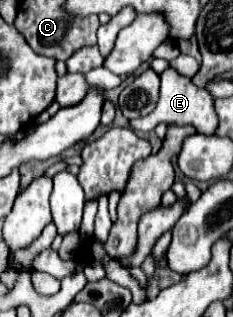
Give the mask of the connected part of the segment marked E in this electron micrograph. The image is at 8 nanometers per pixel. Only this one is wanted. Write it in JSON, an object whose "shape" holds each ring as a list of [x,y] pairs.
{"shape":[[[167,68],[161,74],[161,92],[157,108],[149,116],[133,119],[129,124],[133,130],[141,132],[153,132],[159,124],[165,124],[165,126],[193,126],[199,134],[215,134],[217,114],[213,108],[213,96],[209,96],[203,88],[193,86],[187,76],[181,76],[177,70]]]}

